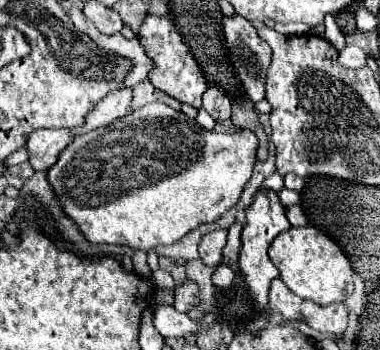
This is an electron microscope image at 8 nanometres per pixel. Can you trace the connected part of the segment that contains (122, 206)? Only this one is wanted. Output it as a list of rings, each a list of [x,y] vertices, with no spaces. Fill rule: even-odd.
[[[152,102],[106,128],[76,136],[48,170],[48,180],[66,214],[90,242],[122,244],[148,252],[156,246],[178,242],[196,226],[202,226],[202,222],[214,222],[236,206],[252,176],[256,150],[258,138],[252,130],[236,130],[232,134],[206,130],[184,112]]]

